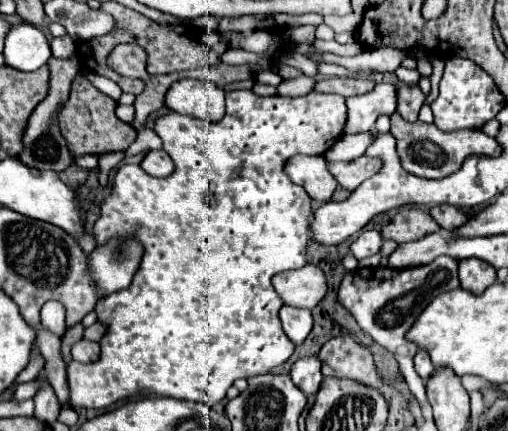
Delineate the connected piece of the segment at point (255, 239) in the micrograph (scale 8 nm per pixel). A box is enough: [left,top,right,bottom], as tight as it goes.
[67,90,348,410]

